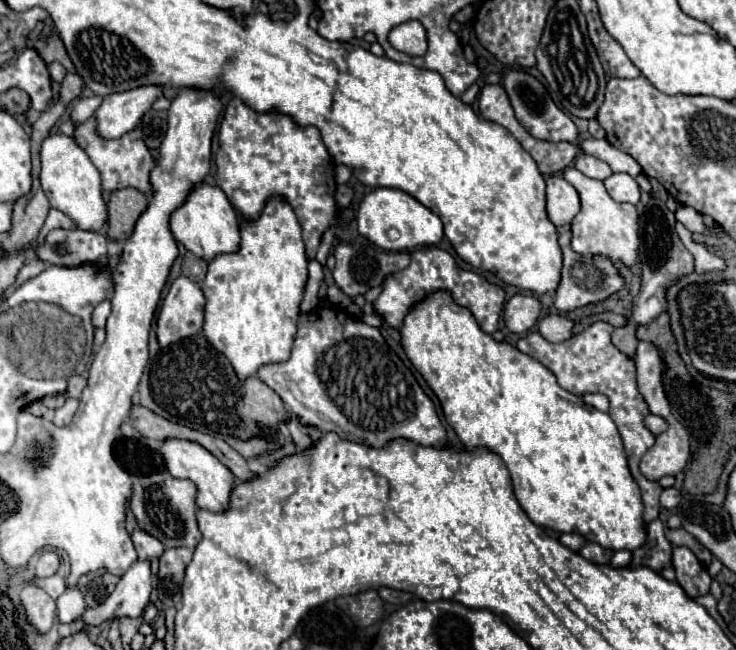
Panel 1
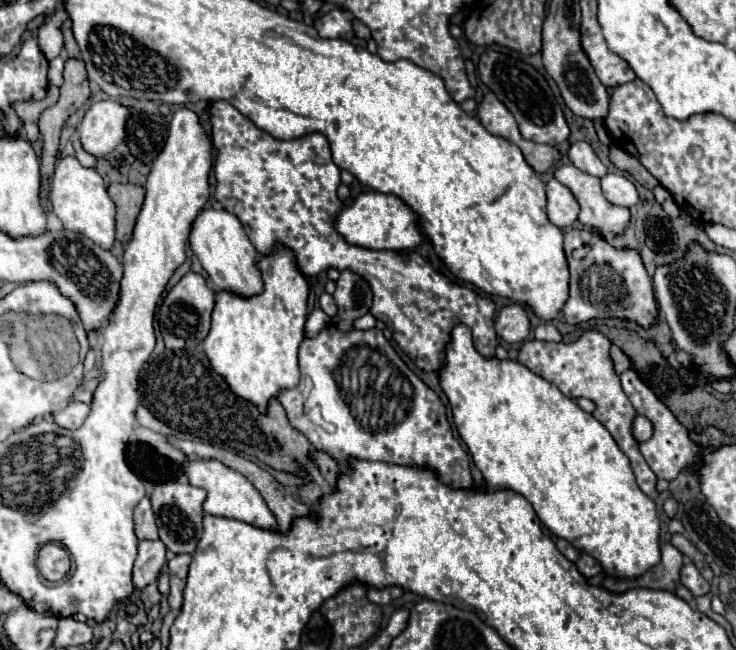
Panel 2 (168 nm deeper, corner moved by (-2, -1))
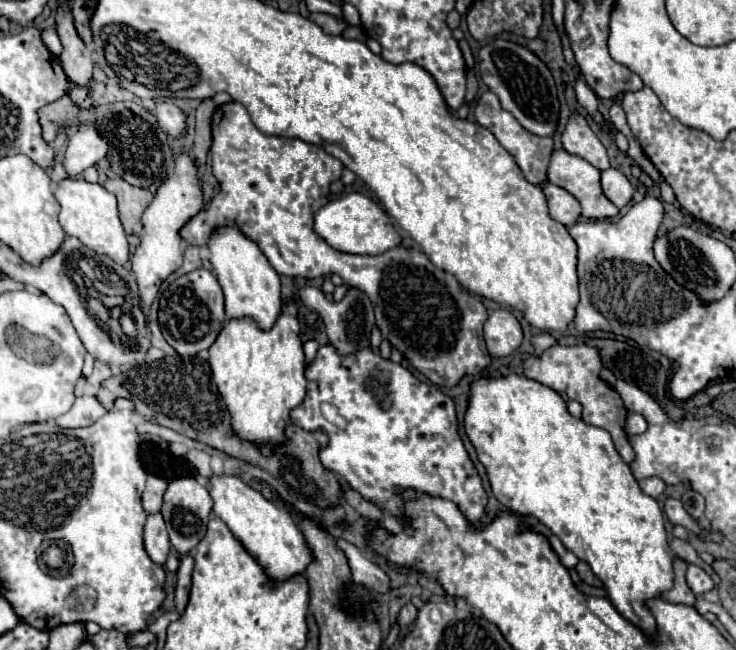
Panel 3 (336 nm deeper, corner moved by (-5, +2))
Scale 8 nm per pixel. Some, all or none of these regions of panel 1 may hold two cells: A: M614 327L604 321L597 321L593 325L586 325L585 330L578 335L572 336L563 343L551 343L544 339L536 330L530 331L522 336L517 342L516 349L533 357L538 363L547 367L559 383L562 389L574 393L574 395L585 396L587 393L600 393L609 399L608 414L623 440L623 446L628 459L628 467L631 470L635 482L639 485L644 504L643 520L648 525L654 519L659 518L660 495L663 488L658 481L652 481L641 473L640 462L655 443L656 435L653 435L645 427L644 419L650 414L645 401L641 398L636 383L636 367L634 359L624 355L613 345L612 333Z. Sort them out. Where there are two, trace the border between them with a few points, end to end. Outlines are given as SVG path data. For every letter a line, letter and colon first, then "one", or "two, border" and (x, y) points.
A: one

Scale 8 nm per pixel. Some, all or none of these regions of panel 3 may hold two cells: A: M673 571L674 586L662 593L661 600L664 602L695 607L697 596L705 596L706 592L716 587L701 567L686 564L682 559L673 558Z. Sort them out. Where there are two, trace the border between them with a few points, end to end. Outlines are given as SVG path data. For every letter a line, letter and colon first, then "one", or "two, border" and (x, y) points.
A: two, border (688, 564), (684, 578), (689, 588), (697, 595)

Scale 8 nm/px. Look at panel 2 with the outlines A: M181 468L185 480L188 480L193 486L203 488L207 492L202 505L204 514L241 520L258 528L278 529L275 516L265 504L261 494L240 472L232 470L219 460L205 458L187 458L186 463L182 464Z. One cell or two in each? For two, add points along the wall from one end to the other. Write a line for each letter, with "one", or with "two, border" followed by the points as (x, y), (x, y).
A: one

